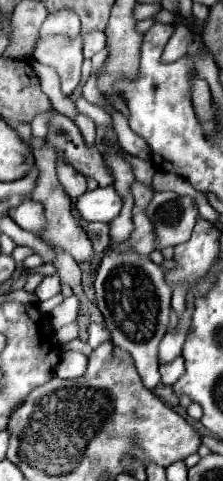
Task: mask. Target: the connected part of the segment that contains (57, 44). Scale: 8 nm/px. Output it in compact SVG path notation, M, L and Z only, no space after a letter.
M48 35L48 39L40 37L34 49L34 59L38 63L56 67L62 81L62 93L70 97L80 81L80 67L84 59L80 37L76 39L66 39L62 35Z

